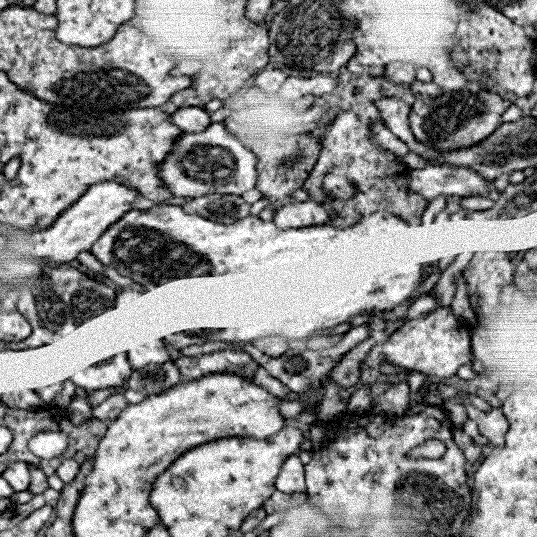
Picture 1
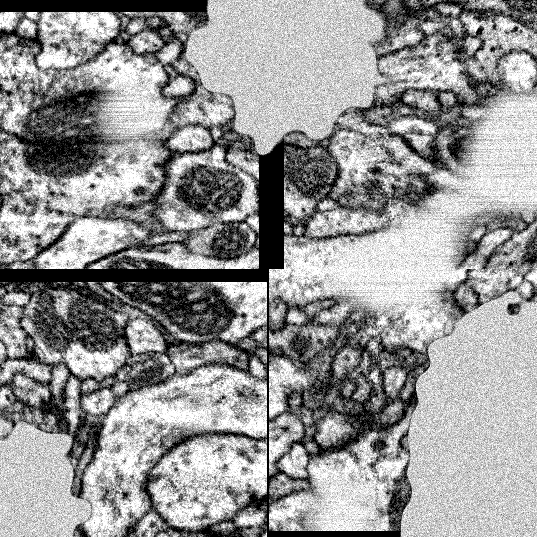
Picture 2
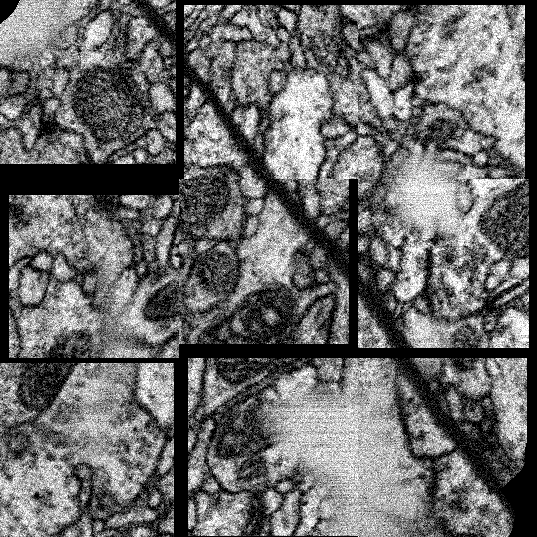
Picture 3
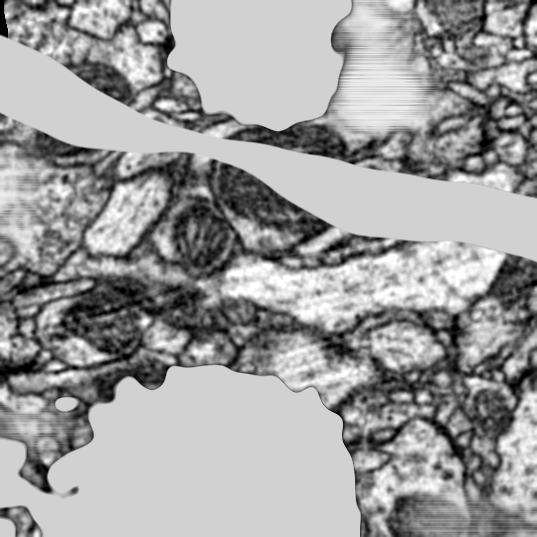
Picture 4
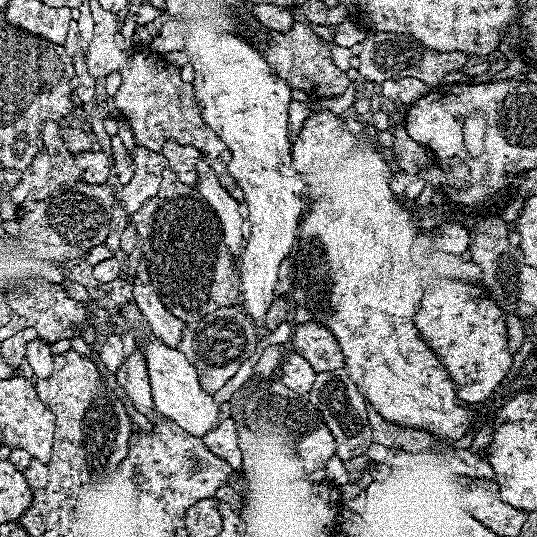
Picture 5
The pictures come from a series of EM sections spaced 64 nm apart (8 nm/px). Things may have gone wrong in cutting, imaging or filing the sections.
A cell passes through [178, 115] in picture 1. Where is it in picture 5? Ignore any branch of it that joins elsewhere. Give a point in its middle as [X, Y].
[112, 356]

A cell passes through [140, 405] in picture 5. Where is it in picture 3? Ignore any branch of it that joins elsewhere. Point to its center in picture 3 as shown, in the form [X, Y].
[171, 301]

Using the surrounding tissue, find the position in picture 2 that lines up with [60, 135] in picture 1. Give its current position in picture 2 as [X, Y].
[36, 176]

